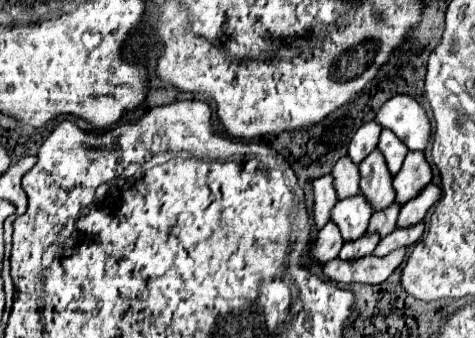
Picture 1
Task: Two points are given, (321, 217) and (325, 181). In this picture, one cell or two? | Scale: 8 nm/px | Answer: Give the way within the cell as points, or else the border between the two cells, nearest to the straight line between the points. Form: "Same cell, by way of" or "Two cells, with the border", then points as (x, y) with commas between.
Same cell, by way of (320, 198)

